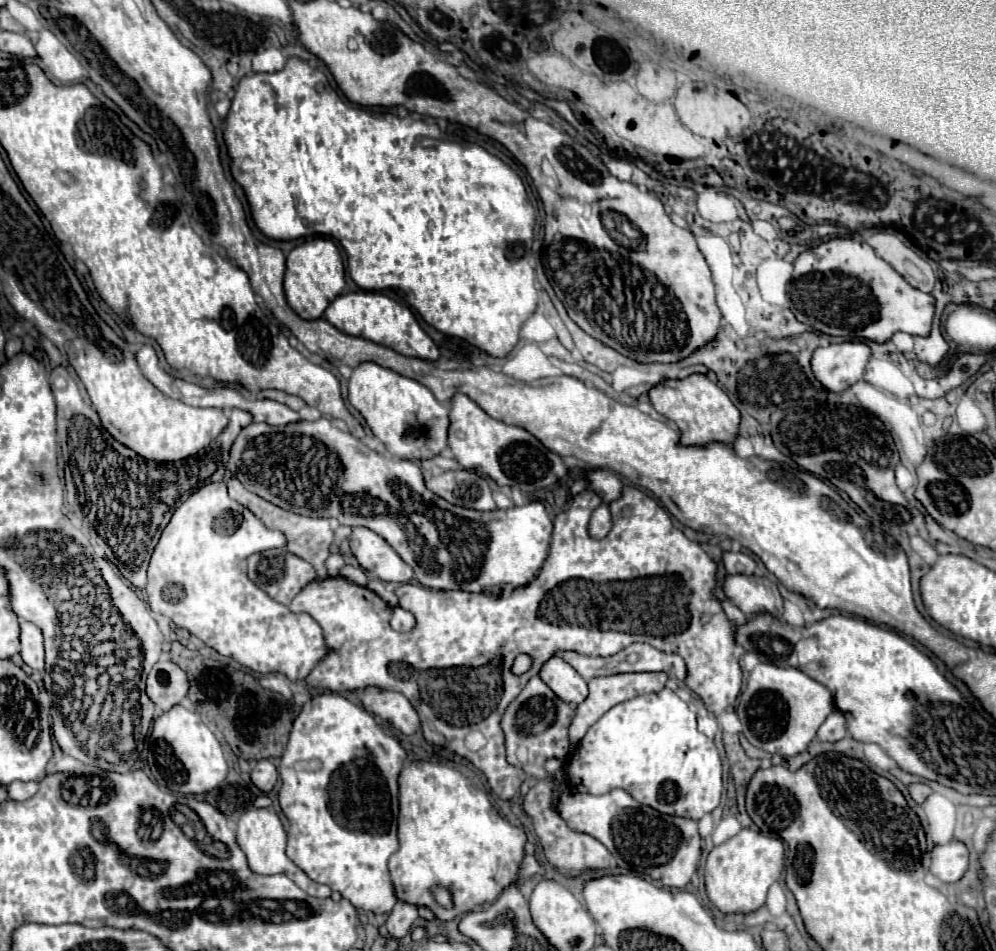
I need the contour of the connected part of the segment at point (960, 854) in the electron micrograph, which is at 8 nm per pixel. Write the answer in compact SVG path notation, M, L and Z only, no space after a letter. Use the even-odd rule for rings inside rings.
M951 841L947 845L937 845L931 851L929 871L945 883L955 883L967 871L967 859L969 859L967 847L959 841Z

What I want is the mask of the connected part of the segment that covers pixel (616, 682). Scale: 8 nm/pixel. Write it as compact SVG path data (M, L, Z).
M617 673L617 675L607 675L607 677L595 677L589 681L589 695L587 699L577 705L577 711L575 711L575 717L569 725L569 741L571 745L577 745L583 735L587 733L587 729L597 721L601 719L611 707L615 707L617 703L623 703L623 701L629 701L637 695L643 695L643 693L657 693L665 687L665 681L667 681L667 675L665 673Z

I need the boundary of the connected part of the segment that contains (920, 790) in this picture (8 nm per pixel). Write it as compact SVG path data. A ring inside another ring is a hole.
M911 783L909 785L909 795L913 797L915 803L921 803L929 793L931 793L931 789L925 783Z

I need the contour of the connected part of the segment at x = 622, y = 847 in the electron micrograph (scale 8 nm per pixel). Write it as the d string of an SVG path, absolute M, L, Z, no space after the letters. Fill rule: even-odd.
M613 789L605 795L583 795L563 793L559 799L559 815L573 831L581 831L599 839L615 863L639 877L651 877L661 881L665 887L683 889L699 863L701 837L697 833L697 821L663 815L639 801L627 791Z

